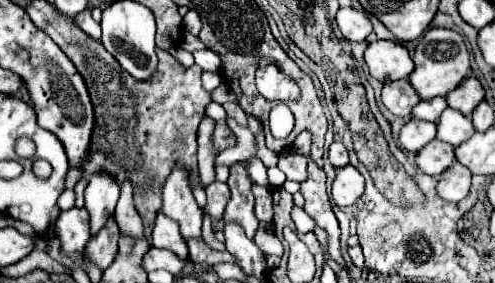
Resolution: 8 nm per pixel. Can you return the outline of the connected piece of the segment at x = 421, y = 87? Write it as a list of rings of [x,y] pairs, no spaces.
[[[429,28],[425,32],[425,36],[419,40],[419,44],[415,46],[413,62],[415,62],[415,70],[409,76],[409,82],[417,90],[421,100],[427,100],[433,96],[447,96],[453,88],[459,86],[459,82],[463,78],[467,78],[471,74],[469,50],[467,50],[461,34],[457,34],[455,30],[449,30],[449,28]]]

